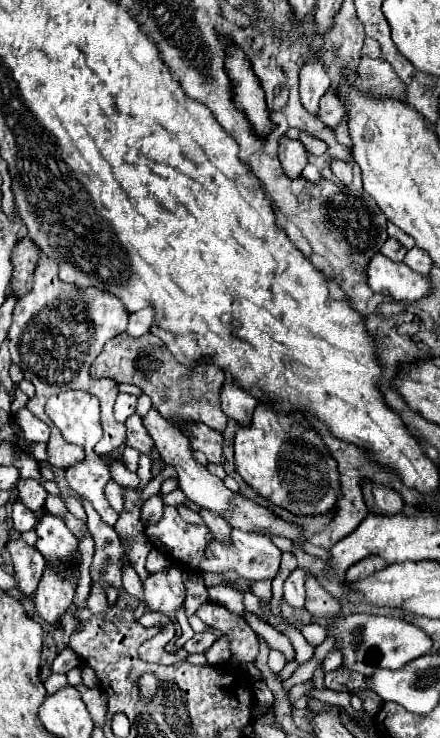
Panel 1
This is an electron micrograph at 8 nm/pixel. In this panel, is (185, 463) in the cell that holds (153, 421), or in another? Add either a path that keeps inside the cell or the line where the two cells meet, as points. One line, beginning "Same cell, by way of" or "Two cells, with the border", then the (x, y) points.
Same cell, by way of (160, 428)

